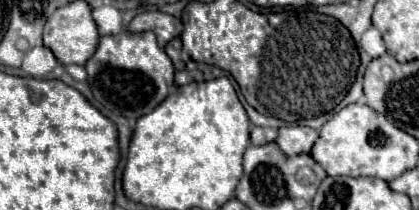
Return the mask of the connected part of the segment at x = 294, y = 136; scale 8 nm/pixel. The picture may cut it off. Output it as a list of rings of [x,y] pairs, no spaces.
[[[283,126],[283,128],[279,128],[277,144],[287,156],[309,154],[317,138],[319,138],[319,134],[313,128],[307,128],[307,126]]]

